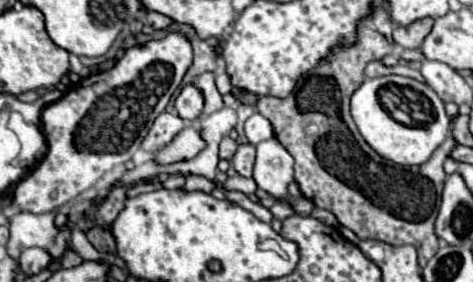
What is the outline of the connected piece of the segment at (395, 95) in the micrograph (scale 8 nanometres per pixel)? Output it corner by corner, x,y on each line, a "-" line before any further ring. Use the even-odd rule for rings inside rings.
403,76
367,78
351,96
351,114
367,144
385,160
401,166
425,164
449,134
449,116
445,114
445,104
441,98
437,98
427,84
-
391,108
405,110
417,124
405,126
397,122
391,116

